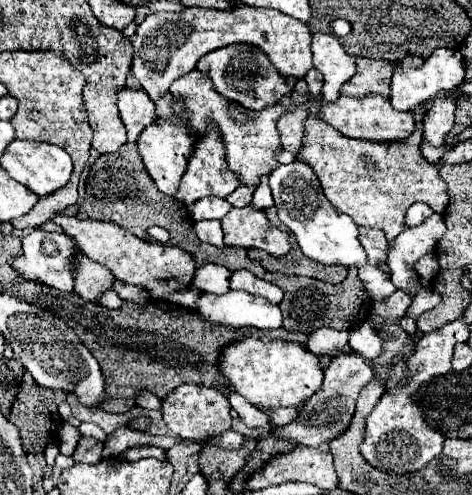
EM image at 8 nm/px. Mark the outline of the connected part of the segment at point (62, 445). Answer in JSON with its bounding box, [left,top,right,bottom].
[59,425,79,455]

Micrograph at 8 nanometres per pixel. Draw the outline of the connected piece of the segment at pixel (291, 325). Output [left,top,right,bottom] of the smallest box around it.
[267,267,373,333]

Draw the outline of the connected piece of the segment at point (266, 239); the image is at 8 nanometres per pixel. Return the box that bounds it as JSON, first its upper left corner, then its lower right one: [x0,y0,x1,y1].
[221,205,291,257]

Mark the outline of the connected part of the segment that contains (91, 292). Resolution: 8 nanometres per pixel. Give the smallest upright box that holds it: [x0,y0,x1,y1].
[73,249,111,303]

